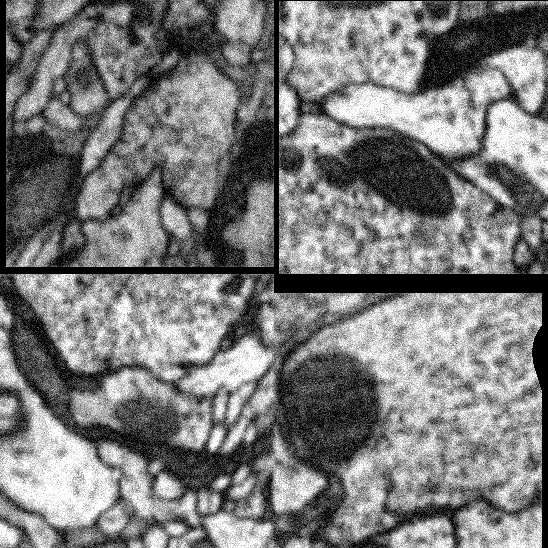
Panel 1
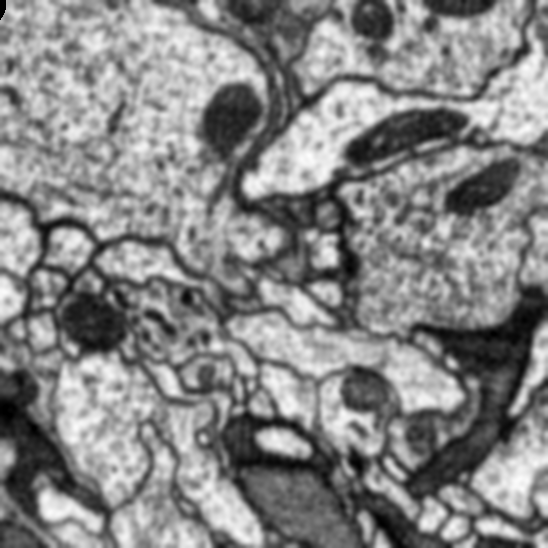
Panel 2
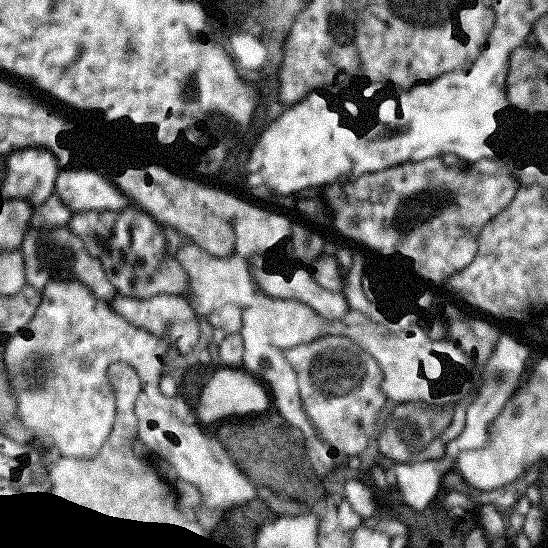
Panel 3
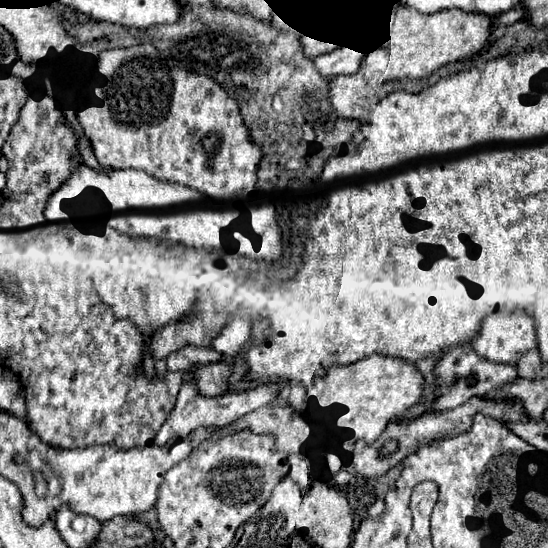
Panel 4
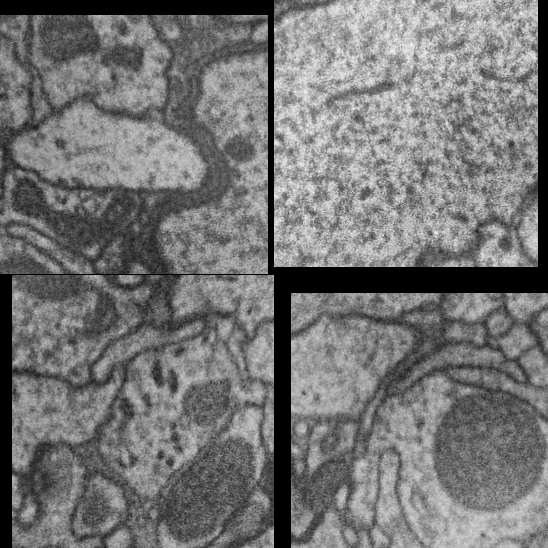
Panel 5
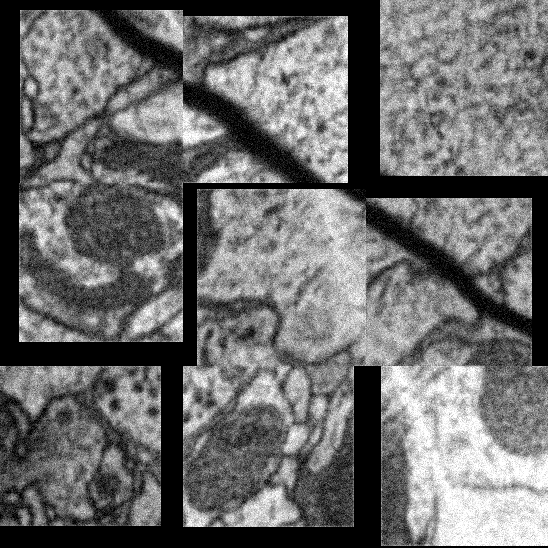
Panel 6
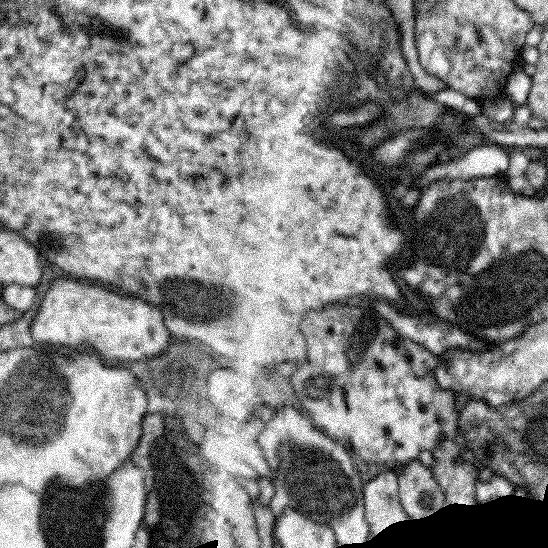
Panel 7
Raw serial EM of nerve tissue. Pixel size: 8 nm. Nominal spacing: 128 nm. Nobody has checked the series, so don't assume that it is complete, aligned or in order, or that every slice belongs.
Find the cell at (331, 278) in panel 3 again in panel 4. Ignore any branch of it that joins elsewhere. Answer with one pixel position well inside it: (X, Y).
(211, 380)

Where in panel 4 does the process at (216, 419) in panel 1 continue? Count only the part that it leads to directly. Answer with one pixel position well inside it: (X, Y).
(225, 482)

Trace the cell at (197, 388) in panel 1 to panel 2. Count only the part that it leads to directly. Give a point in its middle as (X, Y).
(423, 386)

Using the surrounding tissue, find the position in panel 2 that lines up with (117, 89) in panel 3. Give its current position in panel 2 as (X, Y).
(170, 118)

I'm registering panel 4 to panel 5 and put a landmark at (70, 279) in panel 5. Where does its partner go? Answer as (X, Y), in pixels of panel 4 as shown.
(117, 341)

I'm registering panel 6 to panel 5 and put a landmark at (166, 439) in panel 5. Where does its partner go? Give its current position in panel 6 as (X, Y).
(197, 390)

